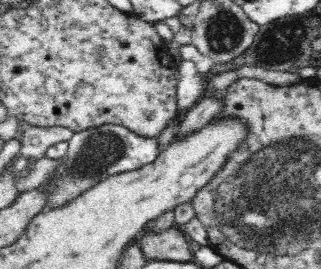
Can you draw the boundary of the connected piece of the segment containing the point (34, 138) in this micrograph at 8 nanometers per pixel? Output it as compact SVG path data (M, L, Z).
M20 124L22 132L22 148L20 150L22 158L27 160L28 169L21 175L26 174L31 167L30 161L36 162L45 157L45 152L52 144L71 140L76 133L66 126L52 127L29 127L27 124Z

